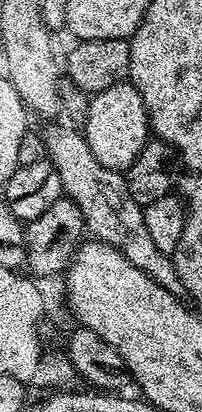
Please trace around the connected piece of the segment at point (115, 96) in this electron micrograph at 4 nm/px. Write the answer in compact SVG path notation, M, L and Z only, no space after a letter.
M130 81L110 85L110 89L99 91L97 95L91 96L88 104L88 116L82 128L84 139L89 143L89 147L94 157L98 159L108 169L127 172L129 165L142 153L142 149L147 145L150 138L150 128L148 126L148 114L144 108L142 97L138 89Z

